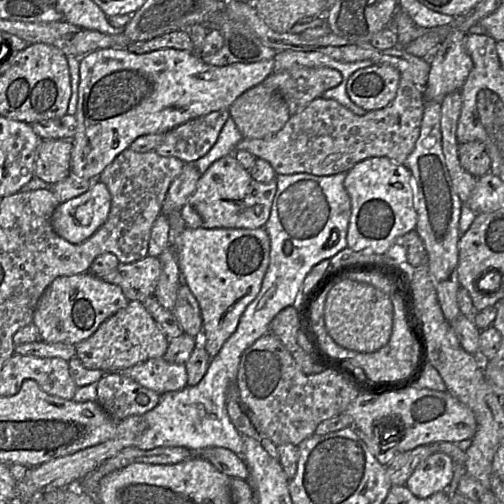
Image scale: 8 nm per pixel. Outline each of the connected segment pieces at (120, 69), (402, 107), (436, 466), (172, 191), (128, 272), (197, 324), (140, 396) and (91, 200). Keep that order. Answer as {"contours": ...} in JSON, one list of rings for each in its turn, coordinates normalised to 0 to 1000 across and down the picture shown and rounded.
{"contours":[[[[208,95],[163,111],[149,228],[153,254],[143,276],[137,347],[151,355],[194,355],[200,341],[274,272],[327,266],[387,234],[454,216],[478,187],[520,165],[542,145],[544,117],[433,133],[403,123],[397,109],[345,95],[286,107],[262,105],[248,95]]],[[[798,151],[784,196],[762,214],[712,230],[667,198],[629,194],[597,222],[575,230],[565,250],[546,268],[528,276],[482,274],[468,288],[466,300],[488,298],[508,313],[528,317],[542,331],[548,349],[585,343],[655,349],[690,341],[710,321],[738,312],[766,312],[798,325],[819,300],[831,274],[843,204],[839,177],[813,155]]],[[[865,897],[829,923],[804,964],[833,990],[883,974],[901,944],[903,919],[893,905]]],[[[367,323],[357,345],[341,359],[321,403],[319,423],[357,419],[385,381],[399,343],[385,323]]],[[[292,506],[262,522],[236,522],[220,540],[190,548],[234,565],[256,597],[286,599],[306,587],[317,544],[317,514]]],[[[361,560],[347,605],[339,615],[363,653],[363,661],[389,669],[401,655],[401,629],[391,593],[375,569]]],[[[214,740],[190,762],[190,798],[228,835],[238,835],[264,823],[282,825],[290,817],[306,812],[313,804],[321,786],[304,774],[280,766],[242,740]]],[[[188,357],[167,383],[119,401],[101,429],[109,460],[145,484],[181,470],[210,438],[220,413],[212,369]]]]}

